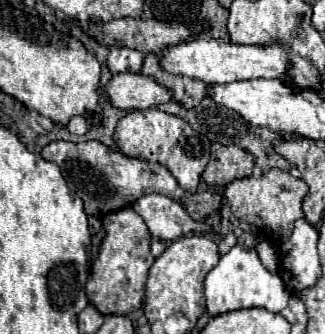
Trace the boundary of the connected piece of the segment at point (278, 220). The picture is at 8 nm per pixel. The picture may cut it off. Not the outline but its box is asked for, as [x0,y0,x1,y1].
[223,168,307,246]

